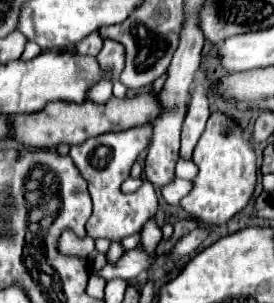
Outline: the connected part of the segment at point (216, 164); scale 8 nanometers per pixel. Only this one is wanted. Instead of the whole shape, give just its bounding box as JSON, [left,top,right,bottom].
[180,112,256,226]

